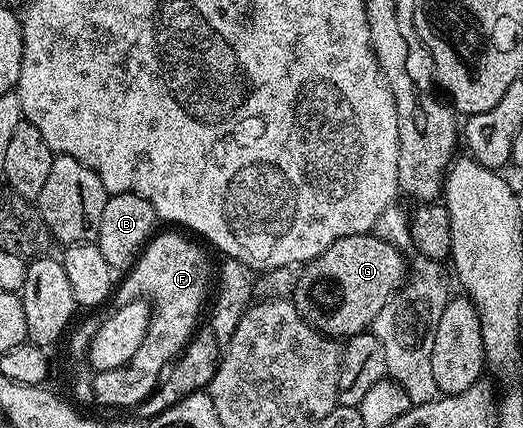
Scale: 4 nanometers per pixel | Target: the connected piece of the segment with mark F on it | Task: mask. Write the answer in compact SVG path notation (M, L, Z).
M172 228L164 229L152 235L150 241L140 251L140 257L131 270L123 275L126 289L152 294L152 298L150 297L151 305L154 307L152 323L148 326L142 344L138 344L138 352L134 352L134 356L130 356L130 360L122 364L122 368L102 370L96 374L99 379L96 391L103 399L101 407L136 408L140 402L146 400L159 385L166 367L180 357L185 346L196 334L198 330L196 321L200 318L200 309L203 308L207 298L209 301L208 277L212 274L212 278L214 274L213 268L211 270L208 267L209 251L187 233L177 232Z

